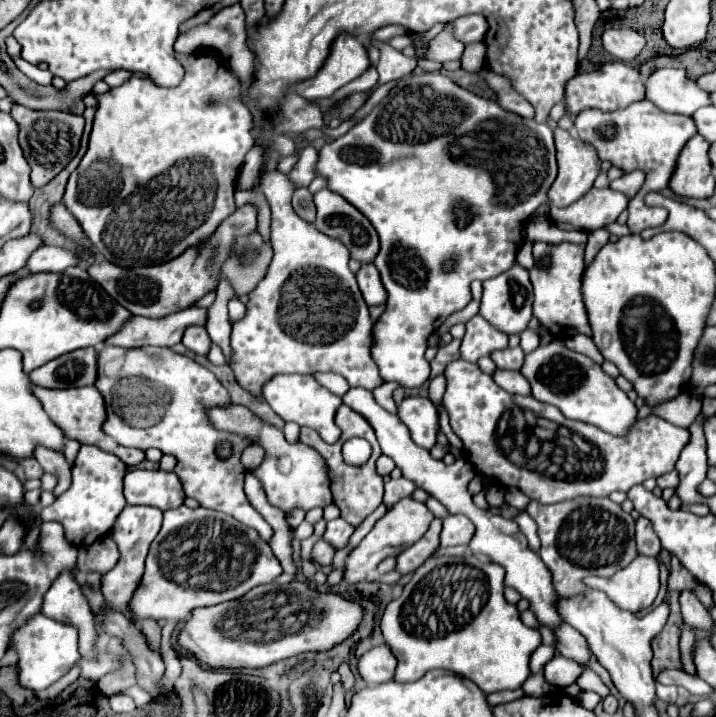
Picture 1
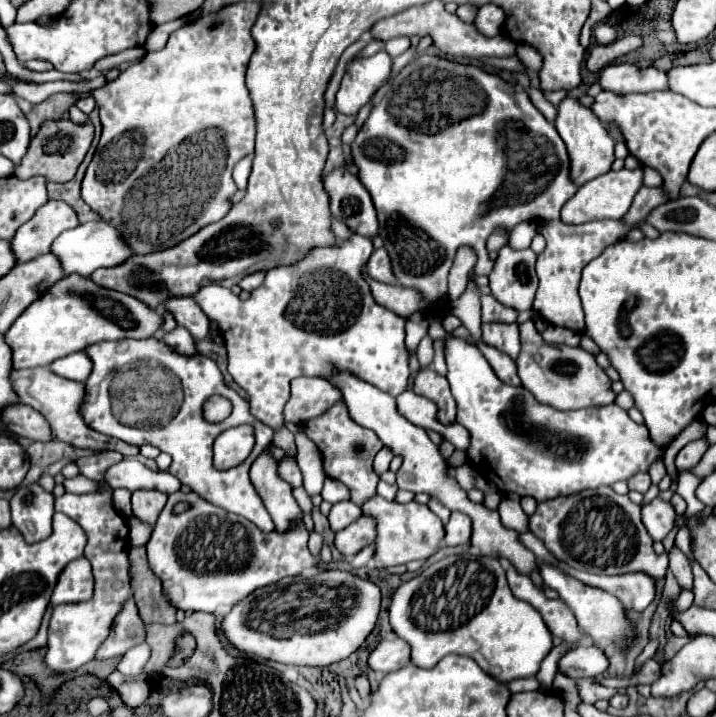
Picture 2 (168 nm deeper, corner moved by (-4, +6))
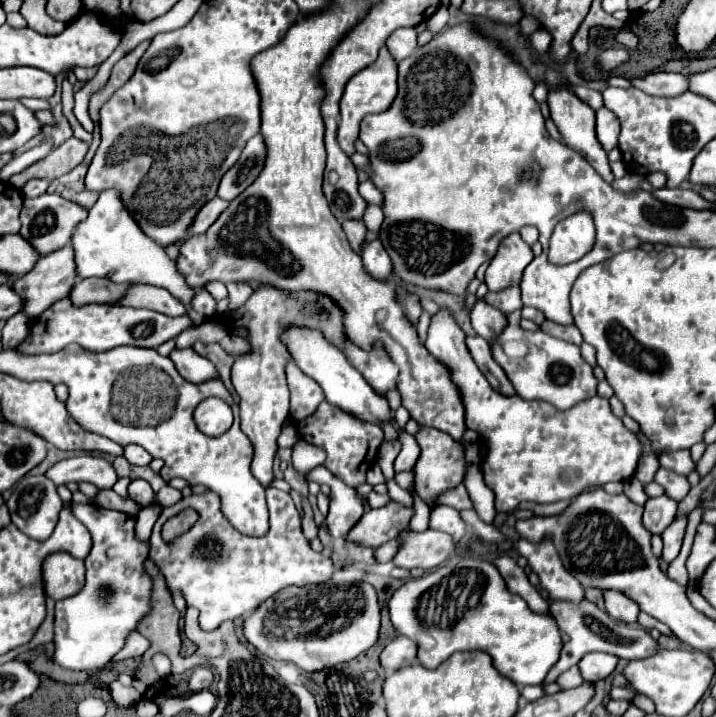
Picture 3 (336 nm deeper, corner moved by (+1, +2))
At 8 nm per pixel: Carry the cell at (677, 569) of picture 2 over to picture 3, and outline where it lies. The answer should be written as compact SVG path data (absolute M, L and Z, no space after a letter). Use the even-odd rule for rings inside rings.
M686 516L684 518L676 518L662 534L662 540L664 540L664 552L662 552L662 560L666 564L670 564L678 552L680 552L680 546L682 546L682 538L684 538L684 530L686 530Z

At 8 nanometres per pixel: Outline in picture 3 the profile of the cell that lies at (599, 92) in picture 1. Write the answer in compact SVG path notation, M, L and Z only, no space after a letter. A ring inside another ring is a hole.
M652 72L644 78L632 78L630 80L634 88L650 94L650 96L678 96L686 92L686 76L672 74L672 72Z

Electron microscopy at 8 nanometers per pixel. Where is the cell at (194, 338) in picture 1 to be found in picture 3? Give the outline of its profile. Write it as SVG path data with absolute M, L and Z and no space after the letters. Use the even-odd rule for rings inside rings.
M144 284L132 286L132 290L128 290L128 294L120 300L120 304L154 310L160 314L168 314L172 318L176 318L180 314L188 316L184 306L180 306L180 302L176 302L176 298L172 298L172 294L168 294L168 290L156 288L156 286L144 286Z

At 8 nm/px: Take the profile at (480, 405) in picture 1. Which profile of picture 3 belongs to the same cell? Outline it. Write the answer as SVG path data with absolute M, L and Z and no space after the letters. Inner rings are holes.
M442 308L436 316L432 316L428 340L424 346L438 362L442 362L450 370L450 378L460 390L462 404L466 410L466 428L478 432L480 442L484 446L480 468L482 468L486 486L490 486L496 494L498 512L512 512L522 500L536 502L536 504L568 500L582 494L590 486L604 486L606 482L626 482L634 476L644 444L634 432L630 432L622 424L620 418L612 414L612 408L606 398L594 396L590 400L576 404L566 412L558 412L546 402L538 402L538 400L528 402L528 400L522 400L518 394L504 396L488 384L484 374L476 366L474 358L468 354L464 340L466 340L464 332L452 320L448 310Z

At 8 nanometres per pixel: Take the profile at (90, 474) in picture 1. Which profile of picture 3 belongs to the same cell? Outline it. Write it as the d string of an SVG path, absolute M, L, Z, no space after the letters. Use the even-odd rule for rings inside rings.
M70 504L72 514L88 528L92 536L92 550L86 556L86 586L72 598L56 602L54 620L54 662L66 670L96 670L104 668L112 656L124 646L128 632L136 630L136 624L150 610L150 576L144 572L144 560L148 558L148 544L134 538L134 516L106 510L94 504Z

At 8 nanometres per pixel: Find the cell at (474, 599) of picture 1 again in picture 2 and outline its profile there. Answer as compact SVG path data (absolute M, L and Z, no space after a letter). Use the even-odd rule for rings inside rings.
M493 556L475 558L475 570L463 570L461 574L457 564L453 564L437 574L411 578L395 590L389 618L395 634L409 642L411 662L419 668L433 668L443 656L455 652L477 660L479 666L493 678L501 682L511 682L515 678L535 676L541 668L543 658L553 648L553 636L545 626L541 614L529 602L519 600L511 594L505 580L505 570L501 562Z

